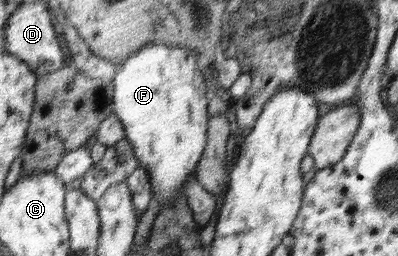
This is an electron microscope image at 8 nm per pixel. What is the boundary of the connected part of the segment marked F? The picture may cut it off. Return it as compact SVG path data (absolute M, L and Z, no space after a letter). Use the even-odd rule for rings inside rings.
M149 42L134 51L129 58L117 67L114 85L113 112L125 127L125 139L133 147L138 167L145 167L151 174L152 197L158 200L159 207L166 201L174 201L178 193L183 193L183 182L195 169L201 153L206 147L206 130L209 97L206 82L197 64L197 52L183 46L173 46Z

